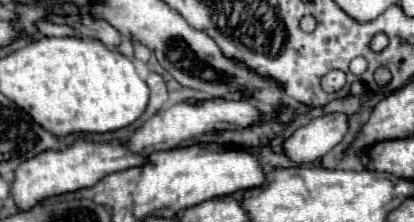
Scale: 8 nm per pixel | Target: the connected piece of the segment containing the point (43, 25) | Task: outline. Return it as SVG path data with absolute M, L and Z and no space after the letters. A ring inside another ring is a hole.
M39 21L36 26L38 31L47 37L76 37L74 30L66 25L55 25L47 21Z

